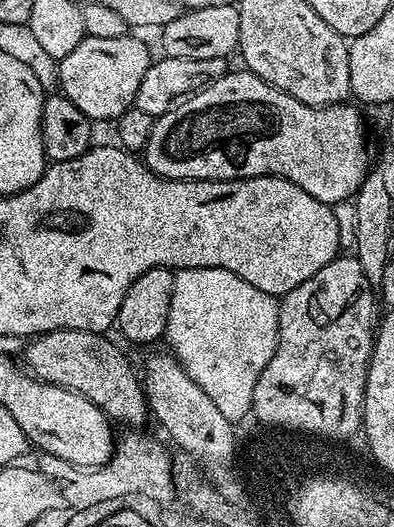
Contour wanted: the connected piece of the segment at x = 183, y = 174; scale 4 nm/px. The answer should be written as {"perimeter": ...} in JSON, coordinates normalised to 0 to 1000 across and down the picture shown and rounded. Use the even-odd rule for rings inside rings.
{"perimeter":[[[629,135],[609,137],[574,137],[571,144],[528,161],[523,169],[508,169],[490,182],[467,186],[442,207],[424,211],[424,218],[391,228],[383,264],[373,264],[363,285],[368,319],[381,321],[398,336],[419,336],[426,343],[602,343],[612,336],[723,336],[739,347],[749,347],[749,355],[769,355],[769,362],[779,362],[779,370],[810,378],[838,393],[853,391],[853,381],[881,380],[883,383],[896,378],[906,359],[942,321],[937,315],[937,283],[926,277],[926,237],[916,231],[914,211],[919,213],[919,209],[914,205],[906,205],[909,209],[893,207],[886,195],[810,203],[784,201],[779,195],[761,194],[759,188],[728,180],[718,171],[680,161],[665,146],[652,146]]]}

